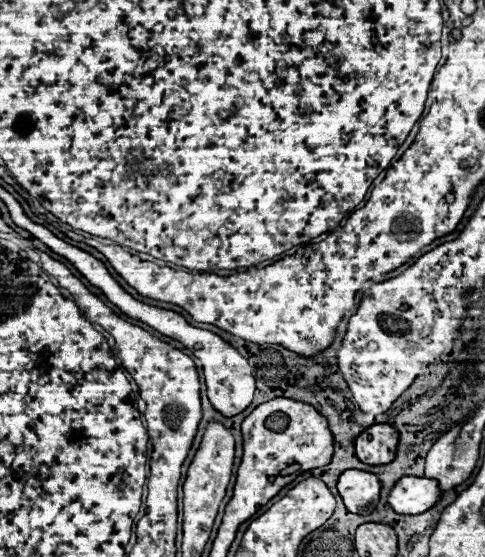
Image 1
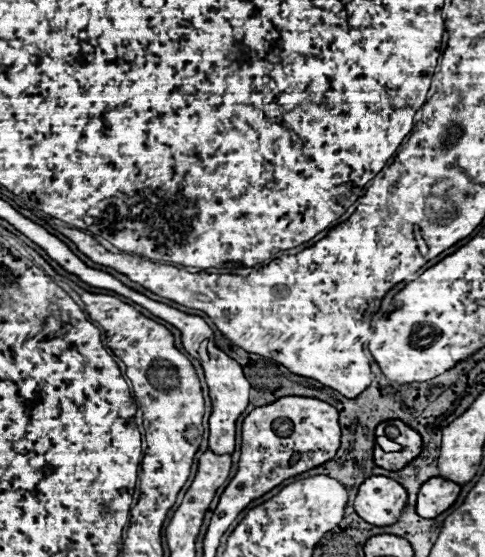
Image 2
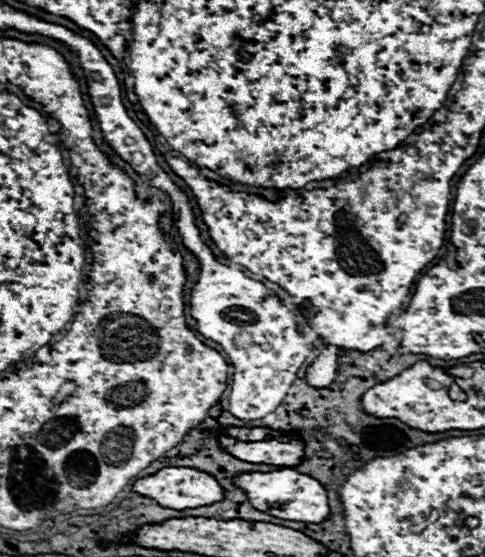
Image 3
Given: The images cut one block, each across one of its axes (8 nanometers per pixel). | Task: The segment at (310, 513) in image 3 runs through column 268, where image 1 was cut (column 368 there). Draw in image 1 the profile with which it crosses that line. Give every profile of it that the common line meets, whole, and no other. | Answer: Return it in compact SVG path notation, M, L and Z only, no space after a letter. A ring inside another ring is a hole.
M346 470L338 478L338 492L352 514L360 514L364 510L372 512L380 498L380 480L372 472L364 470Z

